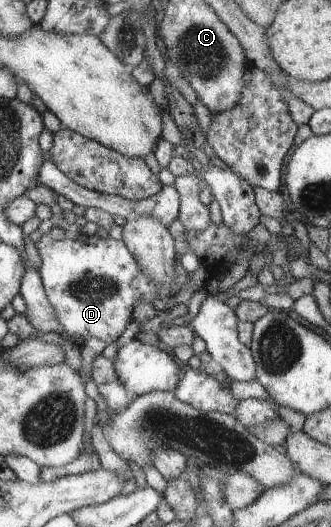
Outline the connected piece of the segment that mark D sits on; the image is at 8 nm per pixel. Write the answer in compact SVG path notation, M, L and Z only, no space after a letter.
M103 233L83 234L83 238L57 241L50 234L43 234L35 244L35 250L41 256L38 273L46 297L65 333L81 344L97 338L107 346L111 345L133 321L135 303L151 304L154 299L167 302L191 280L190 274L177 269L177 274L175 272L167 283L157 283L141 273L141 263L122 240L117 241Z

